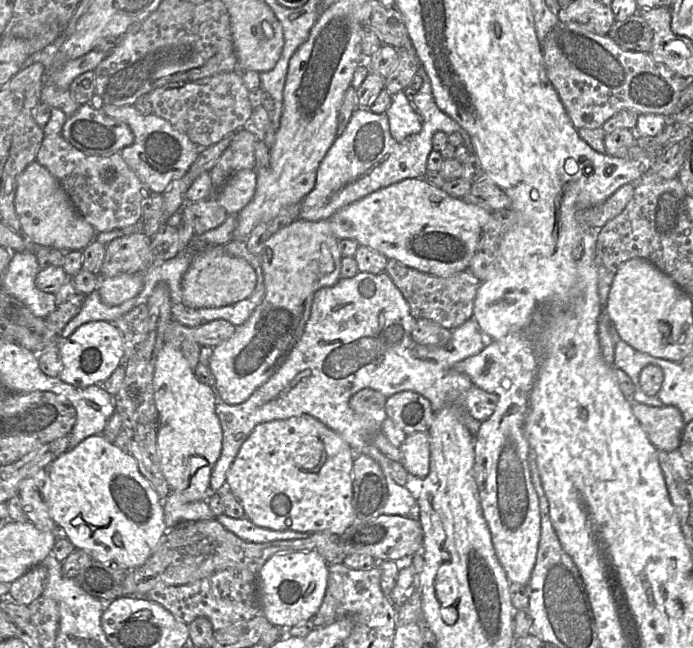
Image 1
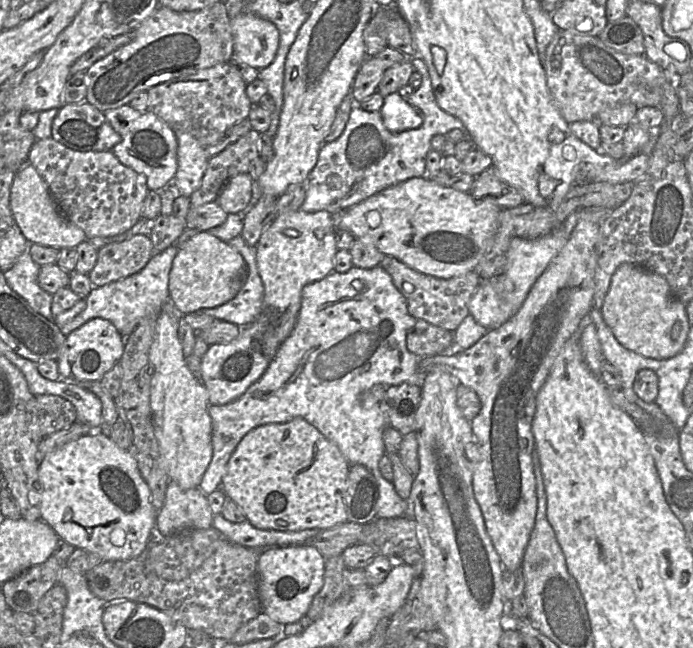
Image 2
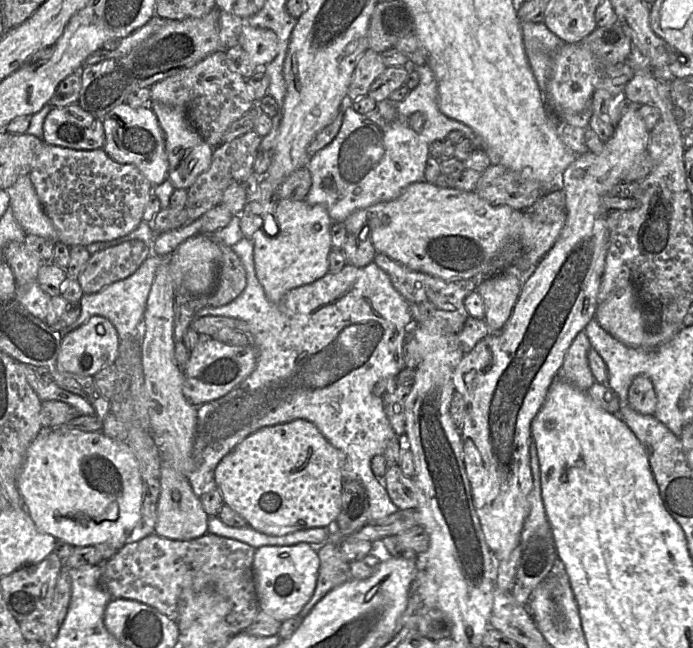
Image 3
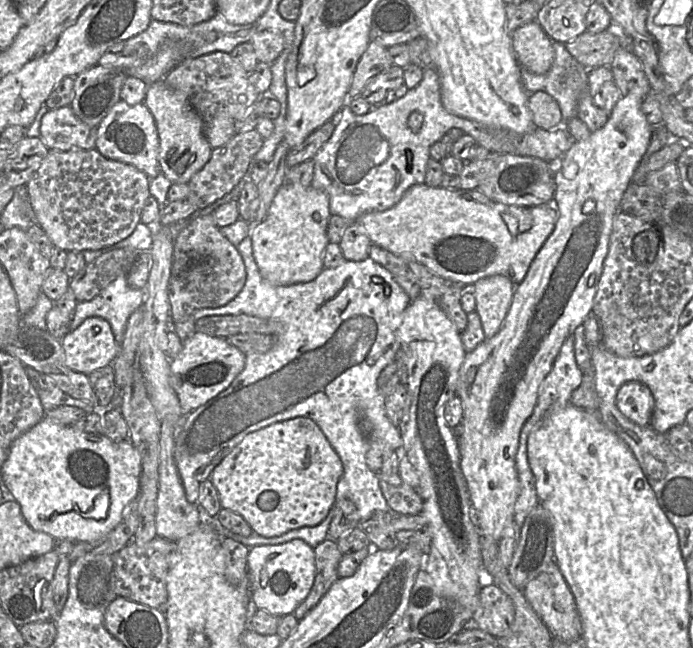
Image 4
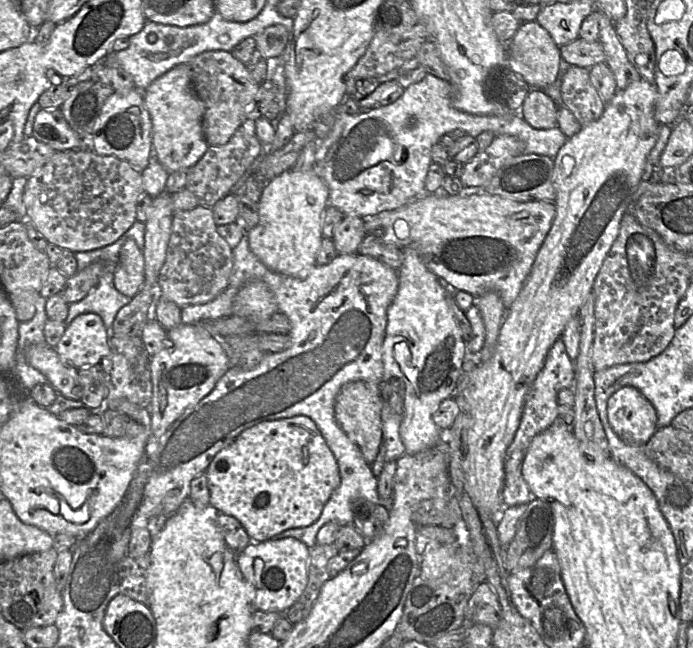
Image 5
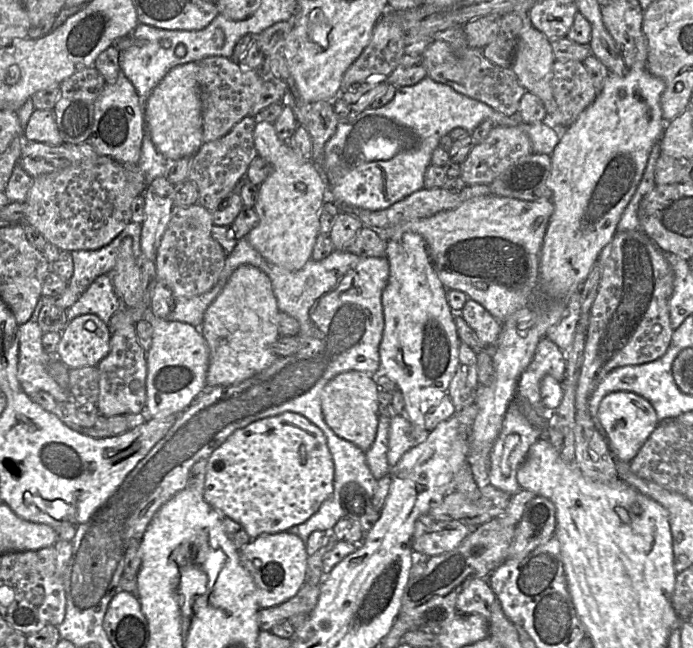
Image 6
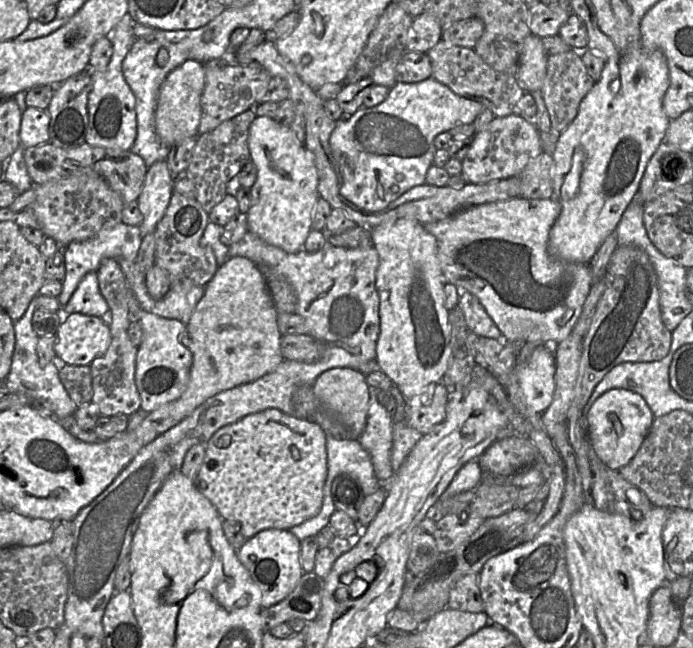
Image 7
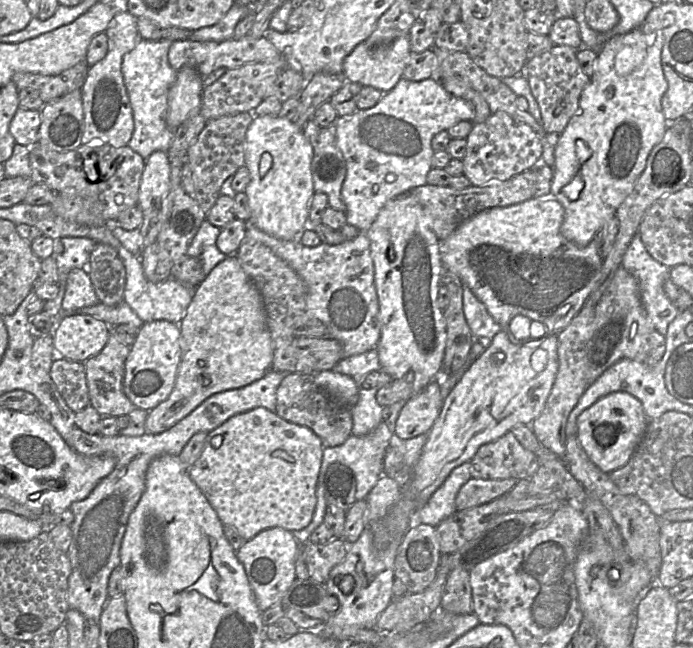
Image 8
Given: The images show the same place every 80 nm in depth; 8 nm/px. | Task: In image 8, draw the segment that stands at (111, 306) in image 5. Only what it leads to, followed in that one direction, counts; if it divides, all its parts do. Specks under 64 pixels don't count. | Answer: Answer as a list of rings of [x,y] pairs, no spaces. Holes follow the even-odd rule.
[[[80,268],[72,269],[67,276],[62,310],[74,312],[84,307],[96,305],[99,302],[89,273]]]

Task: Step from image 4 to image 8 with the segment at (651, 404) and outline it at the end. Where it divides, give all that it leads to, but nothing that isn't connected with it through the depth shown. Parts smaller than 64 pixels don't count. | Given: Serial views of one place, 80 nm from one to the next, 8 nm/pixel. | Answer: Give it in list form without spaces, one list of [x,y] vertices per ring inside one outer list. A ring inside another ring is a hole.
[[[615,391],[598,399],[579,415],[576,436],[590,460],[602,471],[610,473],[628,462],[647,424],[640,400],[627,392]]]

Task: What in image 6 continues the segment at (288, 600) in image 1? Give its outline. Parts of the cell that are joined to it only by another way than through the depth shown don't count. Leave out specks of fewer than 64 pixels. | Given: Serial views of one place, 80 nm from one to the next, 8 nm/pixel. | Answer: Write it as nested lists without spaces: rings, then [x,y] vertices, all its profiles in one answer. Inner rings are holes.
[[[288,531],[263,533],[240,549],[239,555],[258,587],[260,608],[276,606],[287,601],[296,595],[307,581],[309,555],[304,540],[296,534]]]

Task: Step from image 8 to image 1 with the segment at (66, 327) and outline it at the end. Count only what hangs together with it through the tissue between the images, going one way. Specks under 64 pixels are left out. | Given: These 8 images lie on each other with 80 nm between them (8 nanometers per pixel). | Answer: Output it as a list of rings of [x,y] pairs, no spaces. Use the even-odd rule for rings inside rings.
[[[92,321],[78,327],[69,337],[60,339],[59,353],[62,369],[59,378],[77,387],[102,385],[120,365],[124,355],[124,340],[121,331],[108,321]]]

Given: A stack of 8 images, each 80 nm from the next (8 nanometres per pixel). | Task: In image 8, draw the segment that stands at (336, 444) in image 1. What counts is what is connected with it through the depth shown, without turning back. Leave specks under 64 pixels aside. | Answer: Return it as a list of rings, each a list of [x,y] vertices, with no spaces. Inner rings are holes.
[[[258,407],[232,416],[209,432],[199,458],[189,469],[189,475],[222,524],[232,526],[248,541],[268,528],[280,527],[292,532],[310,524],[317,503],[316,489],[323,449],[321,439],[310,428],[288,422],[275,412]]]

